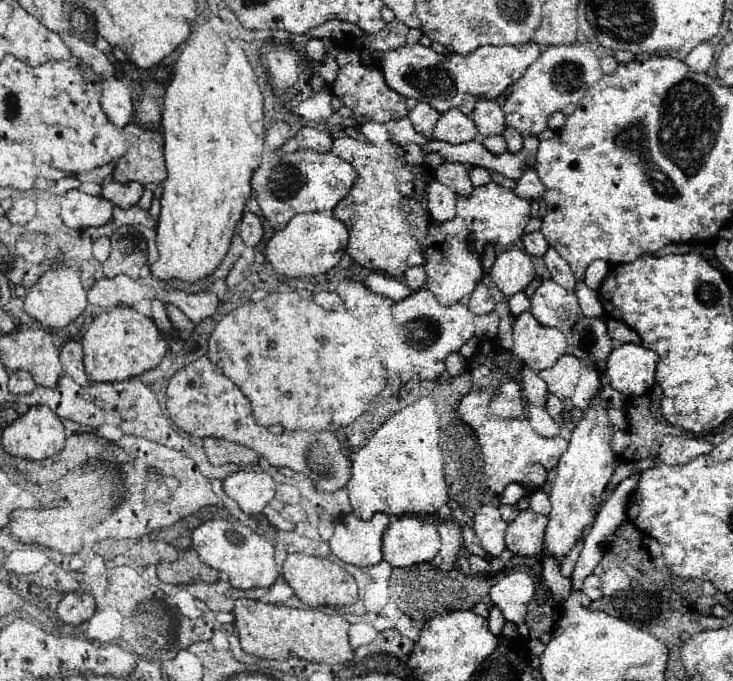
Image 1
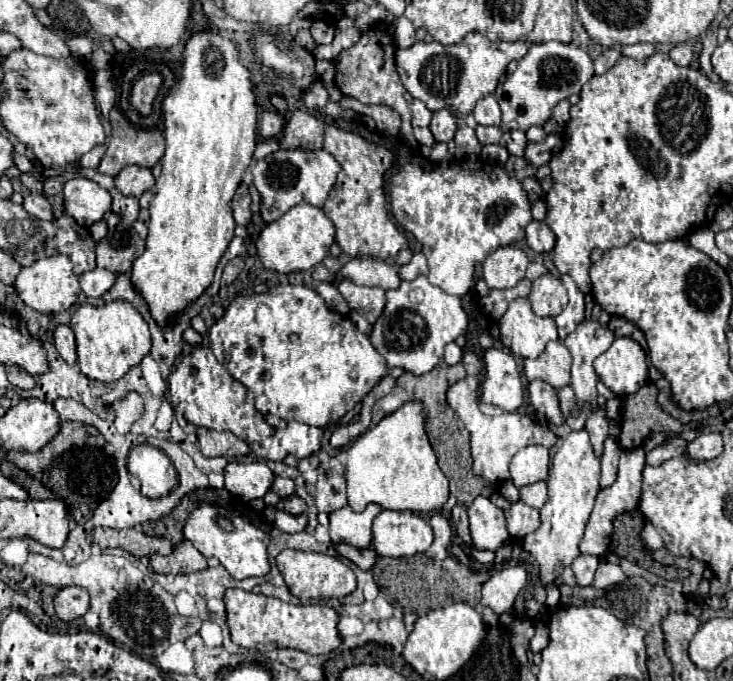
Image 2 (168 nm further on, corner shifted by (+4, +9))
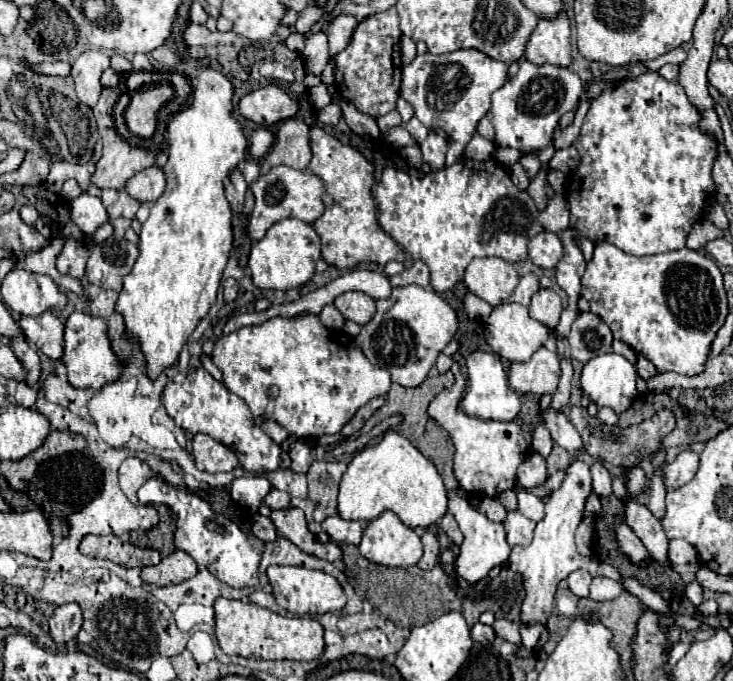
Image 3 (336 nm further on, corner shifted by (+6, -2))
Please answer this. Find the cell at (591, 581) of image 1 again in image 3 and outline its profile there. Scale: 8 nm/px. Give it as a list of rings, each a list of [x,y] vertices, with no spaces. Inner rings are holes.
[[[574,571],[572,575],[568,575],[568,587],[578,597],[588,597],[590,581],[592,581],[592,575],[588,571]]]

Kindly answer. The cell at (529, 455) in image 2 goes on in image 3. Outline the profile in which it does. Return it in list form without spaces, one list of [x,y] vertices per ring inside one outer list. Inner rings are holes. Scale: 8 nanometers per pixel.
[[[540,453],[528,455],[516,473],[516,485],[522,489],[532,489],[540,487],[548,479],[548,469],[546,469],[546,459]]]

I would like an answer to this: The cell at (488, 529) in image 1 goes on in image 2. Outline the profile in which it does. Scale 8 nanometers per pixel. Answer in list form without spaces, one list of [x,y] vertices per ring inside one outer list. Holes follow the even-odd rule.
[[[484,496],[474,498],[474,502],[468,506],[468,520],[472,546],[478,550],[496,552],[510,540],[504,512]]]

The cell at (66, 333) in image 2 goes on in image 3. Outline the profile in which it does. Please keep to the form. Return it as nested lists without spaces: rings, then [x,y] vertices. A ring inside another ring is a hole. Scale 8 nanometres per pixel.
[[[46,311],[40,317],[20,317],[20,327],[28,341],[34,341],[36,347],[54,361],[64,357],[64,325],[58,317]]]

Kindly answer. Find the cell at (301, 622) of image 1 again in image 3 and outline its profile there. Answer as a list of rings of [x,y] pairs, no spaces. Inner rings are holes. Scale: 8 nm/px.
[[[216,599],[216,639],[226,655],[240,655],[246,659],[296,659],[296,661],[314,661],[324,655],[324,627],[314,617],[282,617],[270,609],[264,609],[256,603],[242,603],[234,599]]]

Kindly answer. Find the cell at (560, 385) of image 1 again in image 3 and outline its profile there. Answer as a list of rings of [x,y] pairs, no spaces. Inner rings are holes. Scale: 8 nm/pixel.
[[[540,347],[530,361],[510,367],[510,387],[518,393],[556,395],[560,381],[560,357],[546,347]]]

